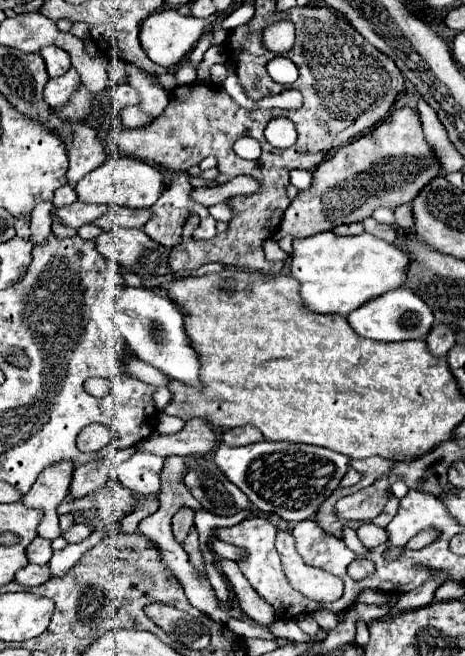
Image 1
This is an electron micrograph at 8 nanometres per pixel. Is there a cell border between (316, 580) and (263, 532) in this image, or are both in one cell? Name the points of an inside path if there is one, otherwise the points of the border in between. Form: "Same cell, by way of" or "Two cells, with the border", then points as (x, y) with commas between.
Two cells, with the border (278, 532), (275, 539), (275, 547), (279, 552), (284, 572), (290, 584), (307, 599)

